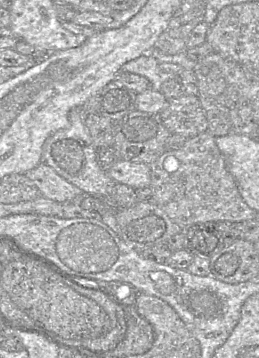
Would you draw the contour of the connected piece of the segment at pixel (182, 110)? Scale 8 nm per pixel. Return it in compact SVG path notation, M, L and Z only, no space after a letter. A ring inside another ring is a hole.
M183 94L168 100L159 114L171 134L192 138L208 131L207 117L197 96Z

